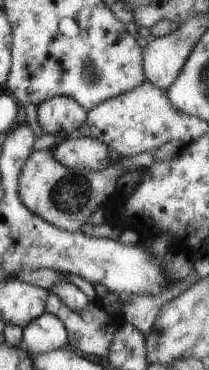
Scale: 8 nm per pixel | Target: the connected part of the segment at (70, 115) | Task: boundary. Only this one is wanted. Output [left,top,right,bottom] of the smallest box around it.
[36,96,87,141]

